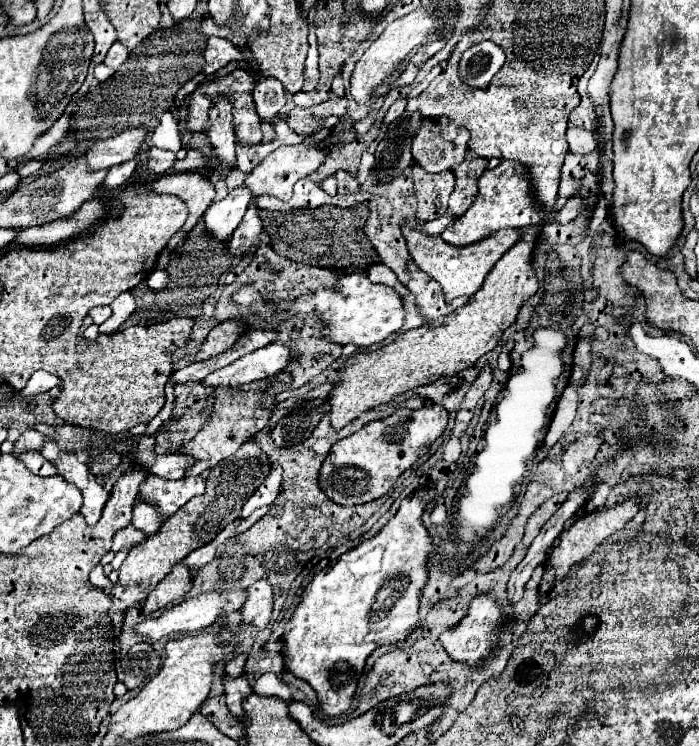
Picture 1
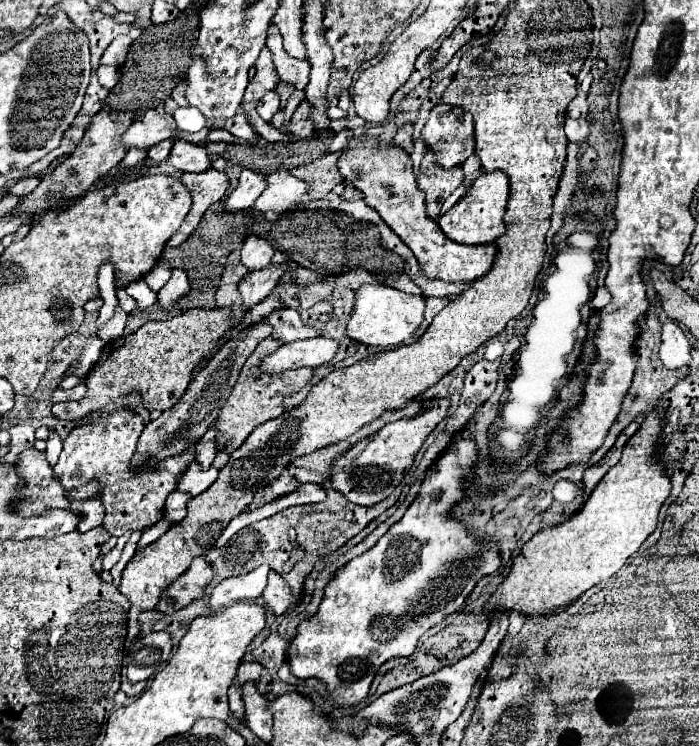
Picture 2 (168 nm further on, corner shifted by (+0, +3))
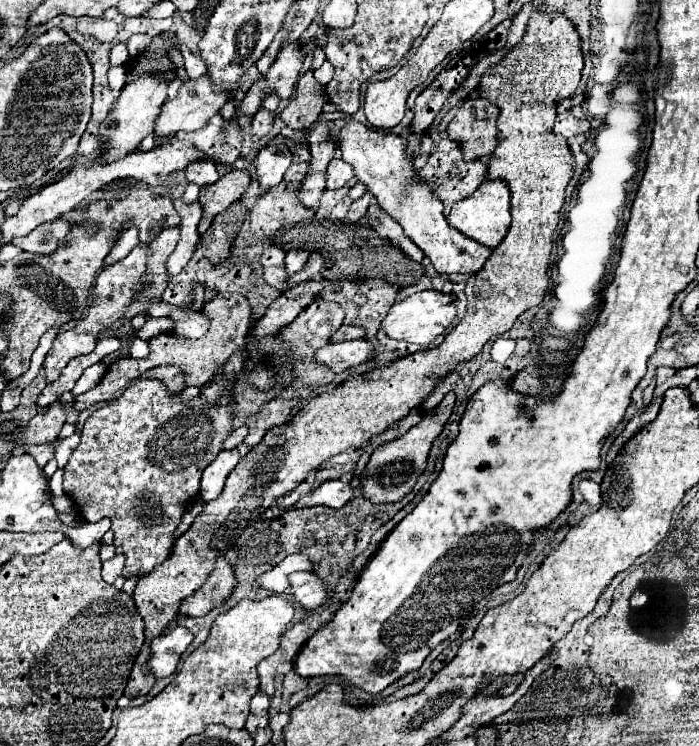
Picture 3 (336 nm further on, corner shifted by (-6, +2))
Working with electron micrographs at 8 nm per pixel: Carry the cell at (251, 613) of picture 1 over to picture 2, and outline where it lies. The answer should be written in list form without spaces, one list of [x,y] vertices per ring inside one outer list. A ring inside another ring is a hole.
[[[269,571],[269,583],[267,583],[267,589],[263,591],[263,601],[265,605],[275,613],[275,615],[281,615],[289,609],[291,601],[293,601],[293,595],[291,595],[291,587],[287,585],[287,581],[275,573],[275,571]]]

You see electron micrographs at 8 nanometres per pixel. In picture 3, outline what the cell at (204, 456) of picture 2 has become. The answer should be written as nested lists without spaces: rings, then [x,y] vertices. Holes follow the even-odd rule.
[[[247,426],[235,428],[235,430],[227,436],[227,440],[223,442],[223,448],[225,448],[225,450],[233,450],[233,448],[237,448],[237,444],[241,444],[245,436],[247,436]]]

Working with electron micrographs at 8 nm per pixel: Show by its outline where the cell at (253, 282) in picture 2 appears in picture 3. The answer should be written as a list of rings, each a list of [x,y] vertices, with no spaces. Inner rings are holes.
[[[293,250],[293,252],[287,252],[285,256],[285,270],[289,276],[293,276],[295,272],[299,272],[305,262],[309,258],[309,250]]]

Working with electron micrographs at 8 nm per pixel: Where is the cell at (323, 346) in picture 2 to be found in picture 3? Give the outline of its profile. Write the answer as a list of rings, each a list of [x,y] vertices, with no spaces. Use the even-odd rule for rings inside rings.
[[[345,340],[345,342],[329,342],[319,348],[313,358],[333,372],[347,370],[371,358],[371,344],[365,340]]]

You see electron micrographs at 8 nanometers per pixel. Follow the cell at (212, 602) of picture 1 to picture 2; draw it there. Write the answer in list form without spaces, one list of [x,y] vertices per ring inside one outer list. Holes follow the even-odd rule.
[[[261,565],[259,569],[255,569],[251,573],[221,581],[215,587],[207,607],[211,611],[217,611],[217,609],[227,607],[227,605],[231,605],[235,601],[253,601],[253,599],[261,597],[263,589],[267,585],[267,573],[269,571],[271,571],[269,565]]]

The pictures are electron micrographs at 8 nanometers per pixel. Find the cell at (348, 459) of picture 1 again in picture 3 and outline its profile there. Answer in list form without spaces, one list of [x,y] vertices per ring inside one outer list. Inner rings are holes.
[[[449,392],[435,410],[431,410],[423,416],[423,420],[417,426],[407,430],[401,438],[395,438],[391,442],[381,444],[379,448],[375,448],[375,452],[371,454],[367,466],[361,474],[361,486],[359,486],[361,494],[371,504],[393,504],[393,502],[399,502],[405,494],[409,494],[413,490],[419,474],[425,470],[427,454],[429,454],[433,440],[441,434],[445,422],[449,420],[449,416],[453,412],[453,404],[455,404],[455,394]]]

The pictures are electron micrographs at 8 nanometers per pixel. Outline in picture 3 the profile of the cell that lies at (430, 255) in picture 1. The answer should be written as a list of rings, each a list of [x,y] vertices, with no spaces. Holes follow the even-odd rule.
[[[347,122],[339,136],[339,148],[343,152],[343,160],[353,166],[359,182],[367,186],[367,190],[377,198],[377,204],[405,230],[405,236],[411,238],[431,260],[433,268],[439,274],[475,274],[483,268],[491,250],[481,246],[479,242],[463,236],[459,230],[449,226],[443,216],[443,204],[433,194],[429,184],[417,178],[417,170],[413,168],[413,160],[407,154],[407,140],[389,130],[373,130],[361,122]]]

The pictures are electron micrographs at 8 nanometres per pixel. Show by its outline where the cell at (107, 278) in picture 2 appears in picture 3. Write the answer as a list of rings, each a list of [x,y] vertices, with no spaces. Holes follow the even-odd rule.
[[[129,228],[127,232],[123,232],[123,236],[119,236],[119,240],[115,242],[115,246],[111,248],[111,254],[105,258],[105,266],[111,266],[111,264],[123,260],[137,244],[139,244],[137,232],[133,228]]]

